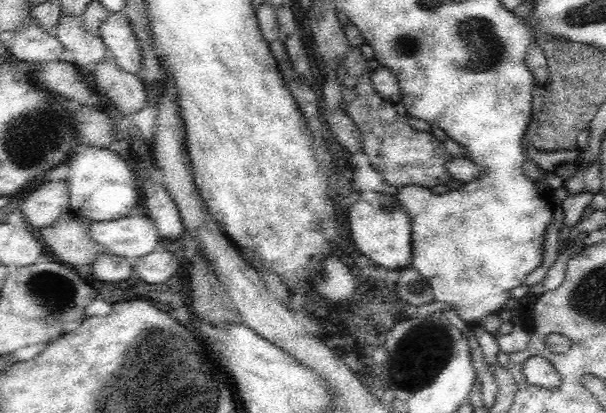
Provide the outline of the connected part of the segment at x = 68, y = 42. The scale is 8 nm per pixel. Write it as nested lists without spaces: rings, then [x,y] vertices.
[[[62,16],[56,26],[56,36],[64,44],[64,60],[90,68],[90,64],[98,64],[108,56],[108,48],[100,34],[90,32],[84,26],[84,16]]]

